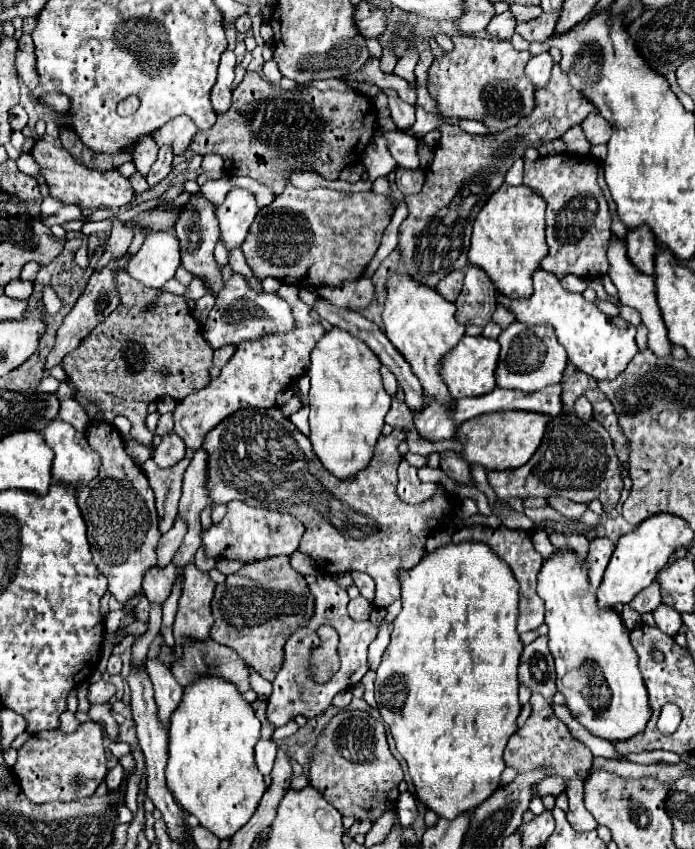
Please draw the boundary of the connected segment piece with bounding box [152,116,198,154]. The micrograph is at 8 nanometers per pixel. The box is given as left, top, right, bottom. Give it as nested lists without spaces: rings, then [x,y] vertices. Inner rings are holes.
[[[176,116],[170,122],[166,122],[160,130],[156,130],[152,136],[158,142],[158,146],[168,144],[174,146],[174,154],[182,154],[196,132],[198,126],[188,116]]]

